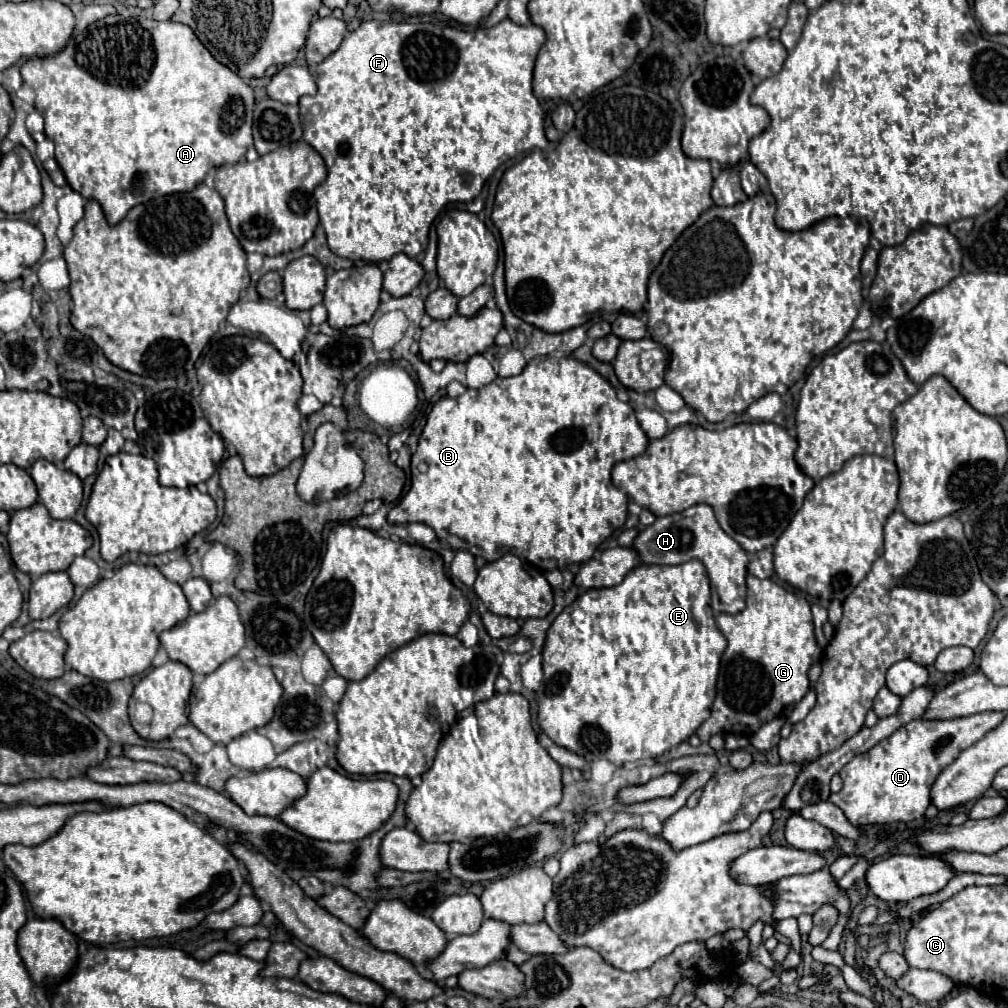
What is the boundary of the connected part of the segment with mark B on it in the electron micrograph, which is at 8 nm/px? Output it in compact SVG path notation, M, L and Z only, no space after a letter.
M565 356L565 358L545 358L541 362L529 362L525 366L525 370L519 376L511 376L511 378L495 378L491 384L479 388L479 390L471 390L467 388L465 394L461 394L459 398L451 398L451 396L443 396L431 410L427 424L423 428L423 434L419 438L419 446L417 452L411 458L411 490L407 492L407 496L403 496L389 512L387 522L389 524L411 524L411 522L423 522L427 526L431 526L437 534L439 540L447 540L449 546L453 550L467 550L473 556L481 556L487 562L493 562L497 558L501 558L503 554L511 552L517 554L521 560L535 564L539 570L549 572L549 570L563 570L569 564L577 564L577 562L587 562L593 552L597 550L597 546L611 536L617 528L621 528L625 524L627 518L627 494L621 492L619 488L613 486L611 482L611 468L615 462L627 460L627 458L635 458L637 454L643 454L647 450L649 438L643 432L643 428L637 422L635 410L627 404L621 402L615 394L615 390L611 388L611 384L593 368L589 368L587 364Z

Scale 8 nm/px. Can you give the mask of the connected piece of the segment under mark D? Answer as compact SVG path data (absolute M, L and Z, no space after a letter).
M981 712L967 718L953 720L913 720L889 738L881 740L873 750L859 754L847 762L839 776L843 788L837 794L831 794L829 800L835 806L841 806L845 816L853 826L863 824L893 824L893 822L915 822L921 820L927 806L931 804L931 786L937 776L957 760L957 756L979 742L987 732L997 728L1003 722L1003 712Z

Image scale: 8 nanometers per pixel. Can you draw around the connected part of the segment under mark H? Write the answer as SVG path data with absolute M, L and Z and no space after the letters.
M695 504L685 512L657 518L651 526L639 532L639 536L633 542L633 548L637 550L637 554L645 564L681 564L683 560L691 560L691 558L701 560L711 580L713 612L737 614L745 608L745 590L747 590L745 576L747 576L749 556L731 536L727 536L721 530L711 506Z

